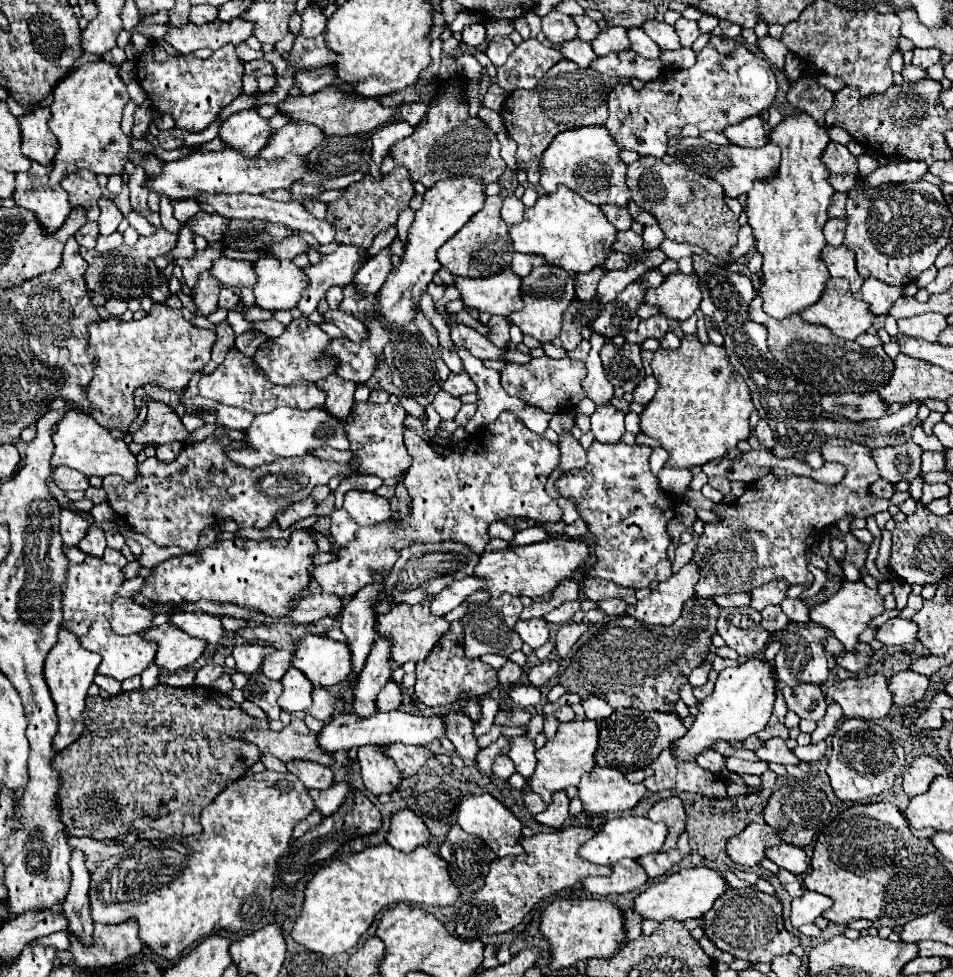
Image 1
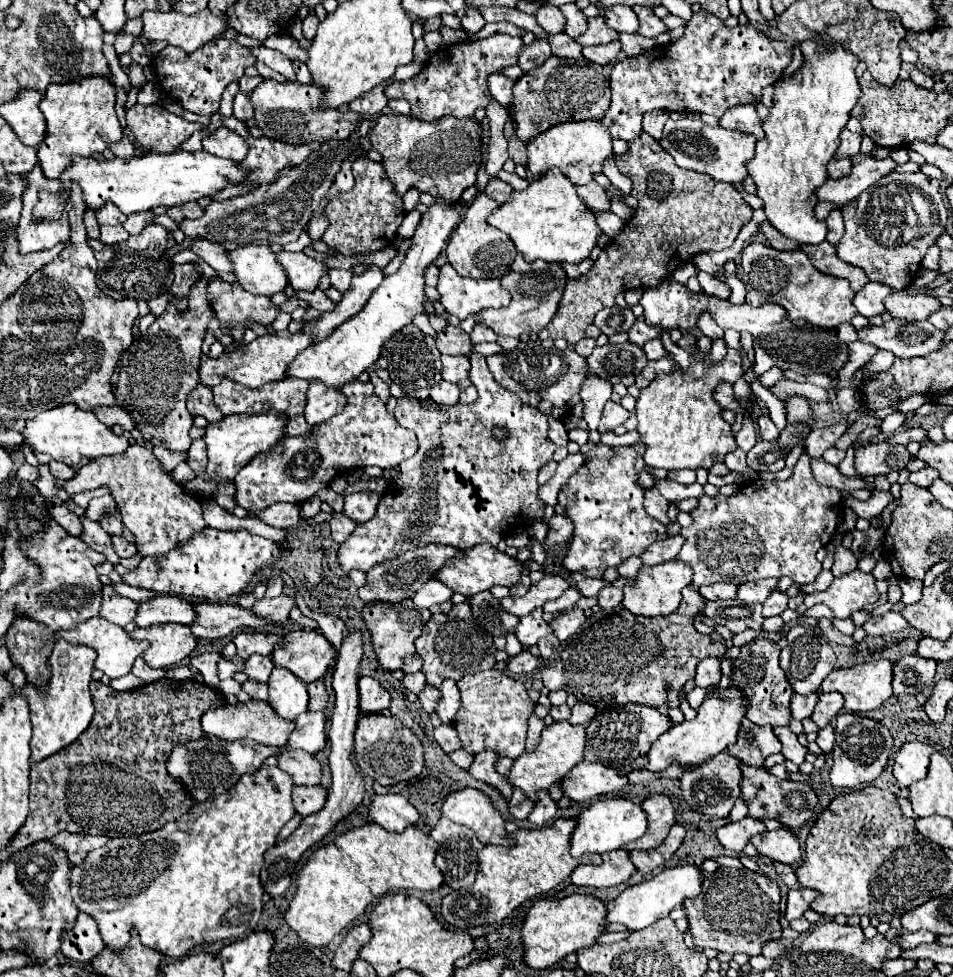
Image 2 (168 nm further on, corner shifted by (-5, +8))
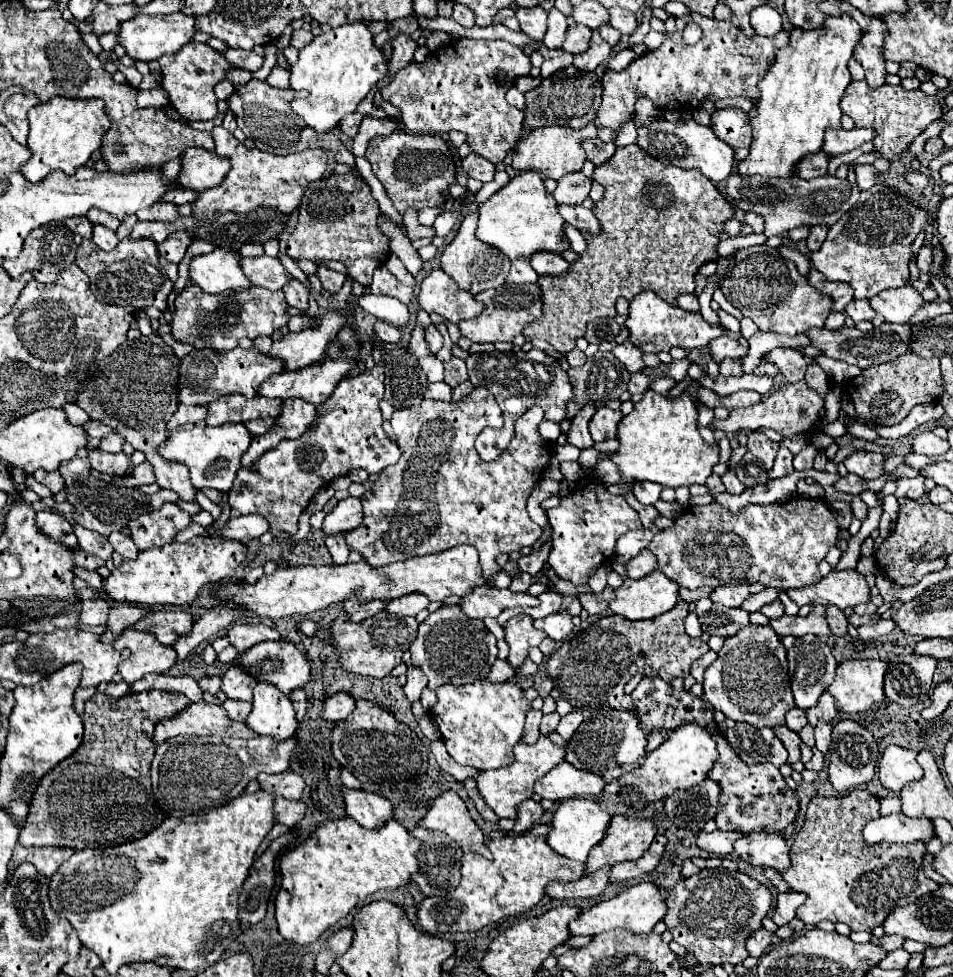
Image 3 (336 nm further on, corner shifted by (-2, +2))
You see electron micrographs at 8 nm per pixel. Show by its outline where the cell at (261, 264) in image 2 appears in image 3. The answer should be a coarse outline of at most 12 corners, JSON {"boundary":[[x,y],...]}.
{"boundary":[[224,248],[190,262],[190,278],[210,294],[252,288],[242,256]]}

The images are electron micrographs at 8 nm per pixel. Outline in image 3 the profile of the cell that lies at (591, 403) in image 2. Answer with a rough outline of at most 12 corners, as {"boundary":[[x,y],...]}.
{"boundary":[[586,406],[572,418],[568,442],[580,450],[594,446],[588,424],[596,408]]}

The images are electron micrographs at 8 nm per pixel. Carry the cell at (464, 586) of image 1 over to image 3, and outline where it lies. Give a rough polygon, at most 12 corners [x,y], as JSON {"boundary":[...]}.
{"boundary":[[424,594],[400,596],[390,600],[386,612],[416,616],[428,608]]}

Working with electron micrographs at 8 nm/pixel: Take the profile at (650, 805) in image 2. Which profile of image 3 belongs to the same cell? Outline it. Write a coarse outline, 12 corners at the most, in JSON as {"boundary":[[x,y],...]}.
{"boundary":[[614,816],[604,842],[588,856],[588,874],[640,858],[658,826]]}

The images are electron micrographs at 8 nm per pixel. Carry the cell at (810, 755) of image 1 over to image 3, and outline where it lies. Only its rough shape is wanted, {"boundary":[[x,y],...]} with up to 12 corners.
{"boundary":[[832,724],[814,728],[816,748],[826,754],[830,744]]}

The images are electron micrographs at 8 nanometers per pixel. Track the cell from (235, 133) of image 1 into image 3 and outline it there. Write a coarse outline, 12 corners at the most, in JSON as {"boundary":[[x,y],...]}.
{"boundary":[[188,148],[180,182],[202,192],[218,186],[230,160],[206,148]]}

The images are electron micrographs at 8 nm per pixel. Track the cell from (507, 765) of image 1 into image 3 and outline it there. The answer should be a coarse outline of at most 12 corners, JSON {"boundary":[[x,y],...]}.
{"boundary":[[440,686],[430,716],[458,764],[512,762],[520,686]]}

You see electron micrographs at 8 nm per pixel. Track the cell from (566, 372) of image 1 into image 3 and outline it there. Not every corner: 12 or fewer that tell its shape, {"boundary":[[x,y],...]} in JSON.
{"boundary":[[536,348],[470,354],[468,380],[490,388],[508,424],[532,406],[566,420],[574,388]]}

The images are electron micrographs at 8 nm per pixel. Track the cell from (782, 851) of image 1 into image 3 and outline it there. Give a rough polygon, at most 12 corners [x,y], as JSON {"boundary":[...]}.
{"boundary":[[750,832],[734,844],[752,866],[784,872],[790,848],[782,834]]}

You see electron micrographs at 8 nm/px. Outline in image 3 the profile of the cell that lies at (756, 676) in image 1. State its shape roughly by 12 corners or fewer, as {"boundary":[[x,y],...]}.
{"boundary":[[696,722],[672,730],[642,766],[620,776],[640,810],[702,784],[718,750]]}

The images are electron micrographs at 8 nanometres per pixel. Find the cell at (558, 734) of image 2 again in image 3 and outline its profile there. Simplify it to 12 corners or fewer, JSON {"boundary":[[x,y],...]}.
{"boundary":[[540,736],[516,744],[514,762],[476,776],[500,818],[532,798],[536,780],[564,762],[566,750]]}

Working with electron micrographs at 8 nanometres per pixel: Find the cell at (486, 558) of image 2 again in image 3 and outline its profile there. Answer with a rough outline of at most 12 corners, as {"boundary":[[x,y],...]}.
{"boundary":[[472,546],[372,568],[288,566],[216,590],[278,620],[346,600],[486,586]]}

